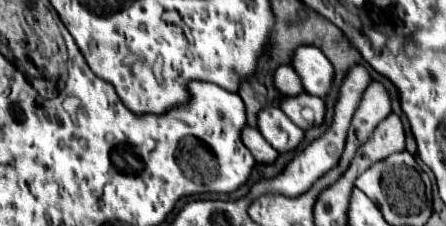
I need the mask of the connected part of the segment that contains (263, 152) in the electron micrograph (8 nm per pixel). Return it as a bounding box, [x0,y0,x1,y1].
[242,126,278,164]

